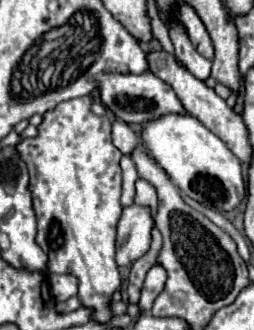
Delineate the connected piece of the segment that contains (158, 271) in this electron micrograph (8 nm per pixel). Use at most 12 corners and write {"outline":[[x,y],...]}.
{"outline":[[154,264],[146,274],[142,298],[144,312],[164,290],[164,266]]}

